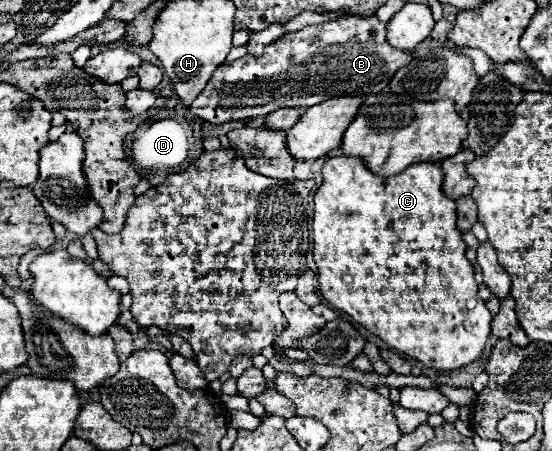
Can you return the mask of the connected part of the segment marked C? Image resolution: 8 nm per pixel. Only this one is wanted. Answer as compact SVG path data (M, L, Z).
M340 155L340 157L326 159L326 163L322 167L322 175L324 175L324 181L318 187L318 191L314 193L314 221L312 221L312 231L314 231L312 255L314 255L316 267L318 267L318 289L320 289L322 297L334 309L348 313L356 323L366 327L372 335L380 337L384 343L388 343L396 351L400 351L412 359L418 359L422 365L426 365L430 369L452 371L452 369L460 369L460 367L474 363L482 355L486 341L490 337L492 315L484 307L484 301L478 297L478 283L474 281L474 269L464 255L466 245L462 241L460 231L456 229L456 203L452 199L444 197L444 191L442 191L442 179L444 179L442 169L436 163L414 163L408 169L404 169L400 175L378 177L378 175L370 173L362 165L360 159Z

